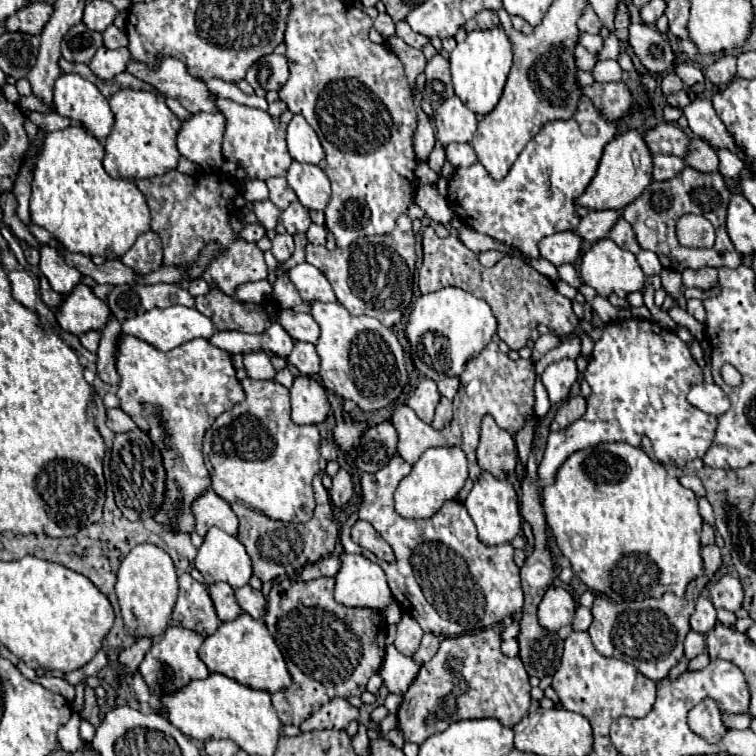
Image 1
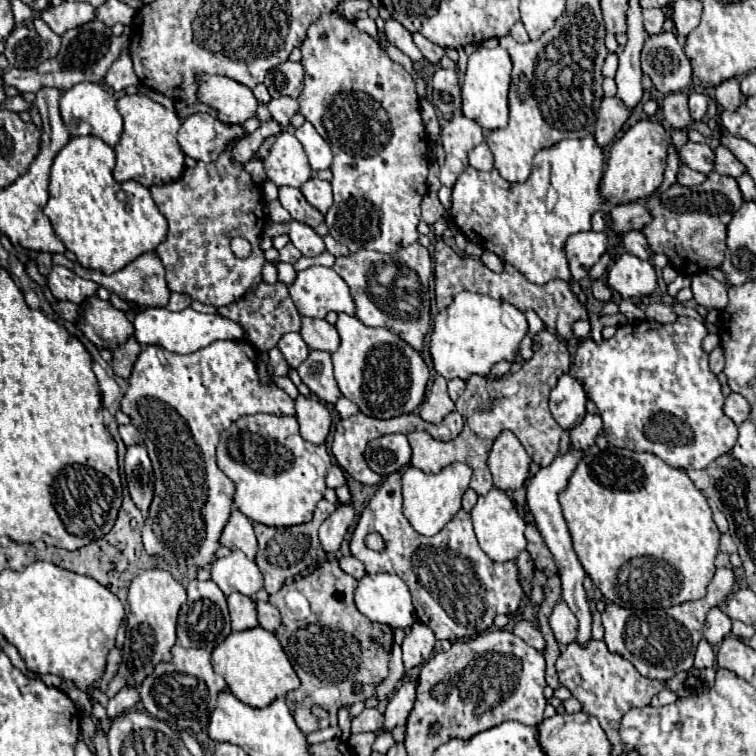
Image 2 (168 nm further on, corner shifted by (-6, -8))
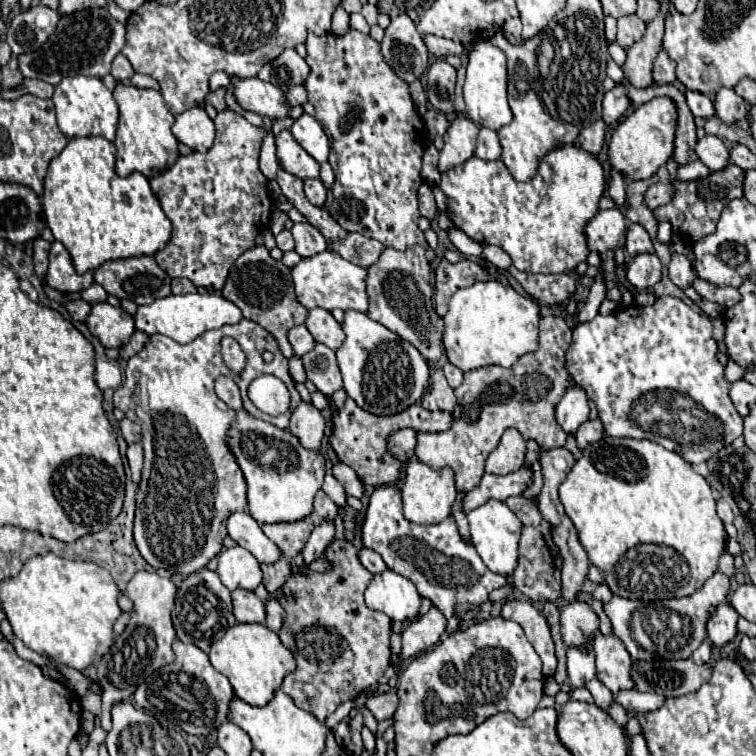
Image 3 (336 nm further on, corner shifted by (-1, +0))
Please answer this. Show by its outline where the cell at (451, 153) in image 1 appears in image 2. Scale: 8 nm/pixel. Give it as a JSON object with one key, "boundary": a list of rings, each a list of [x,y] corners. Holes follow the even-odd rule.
{"boundary":[[[480,143],[476,149],[472,149],[468,159],[470,159],[470,165],[478,171],[492,171],[494,169],[494,157],[492,157],[486,143]]]}

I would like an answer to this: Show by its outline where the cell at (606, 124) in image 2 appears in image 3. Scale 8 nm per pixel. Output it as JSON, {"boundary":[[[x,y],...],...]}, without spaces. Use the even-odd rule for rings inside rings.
{"boundary":[[[597,119],[597,121],[591,123],[589,127],[585,127],[585,131],[581,131],[581,135],[577,137],[577,143],[579,143],[585,151],[597,155],[597,153],[601,151],[601,147],[603,147],[607,129],[609,129],[607,123],[605,123],[603,119]]]}

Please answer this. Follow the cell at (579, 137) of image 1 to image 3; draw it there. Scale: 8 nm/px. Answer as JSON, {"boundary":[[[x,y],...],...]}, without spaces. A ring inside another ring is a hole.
{"boundary":[[[571,143],[557,147],[541,157],[537,173],[531,181],[515,181],[501,161],[483,161],[477,157],[441,173],[439,187],[447,195],[447,215],[457,229],[467,233],[481,245],[501,247],[513,261],[513,267],[525,273],[569,273],[587,259],[583,227],[599,211],[599,199],[605,191],[605,175],[597,157],[587,153],[581,145]]]}

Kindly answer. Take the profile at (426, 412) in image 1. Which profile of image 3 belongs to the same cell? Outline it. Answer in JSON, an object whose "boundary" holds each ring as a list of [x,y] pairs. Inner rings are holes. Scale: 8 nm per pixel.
{"boundary":[[[435,369],[431,373],[431,387],[425,393],[421,405],[429,411],[453,411],[457,399],[453,395],[453,389],[447,385],[447,379],[441,369]]]}

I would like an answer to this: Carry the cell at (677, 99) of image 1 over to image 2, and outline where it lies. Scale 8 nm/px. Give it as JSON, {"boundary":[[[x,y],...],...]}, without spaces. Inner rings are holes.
{"boundary":[[[690,93],[690,111],[694,121],[700,121],[708,109],[708,97],[704,93]]]}

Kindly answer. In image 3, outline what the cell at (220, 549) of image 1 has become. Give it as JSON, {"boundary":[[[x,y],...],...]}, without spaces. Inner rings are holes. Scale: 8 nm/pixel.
{"boundary":[[[235,545],[231,549],[223,549],[217,555],[219,567],[217,567],[217,575],[221,577],[221,583],[227,589],[249,589],[253,591],[259,583],[261,583],[261,569],[259,569],[259,561],[243,547]]]}

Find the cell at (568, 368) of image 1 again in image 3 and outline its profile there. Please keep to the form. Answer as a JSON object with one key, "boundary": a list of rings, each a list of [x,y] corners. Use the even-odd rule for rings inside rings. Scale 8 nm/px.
{"boundary":[[[571,385],[565,389],[565,395],[555,407],[555,417],[565,433],[575,433],[577,427],[589,419],[589,405],[583,387]]]}

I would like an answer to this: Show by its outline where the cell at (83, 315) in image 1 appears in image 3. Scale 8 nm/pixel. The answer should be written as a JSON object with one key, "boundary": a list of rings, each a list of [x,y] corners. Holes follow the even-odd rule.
{"boundary":[[[93,303],[85,325],[91,335],[103,343],[103,347],[121,347],[135,331],[133,317],[125,309],[109,303]]]}

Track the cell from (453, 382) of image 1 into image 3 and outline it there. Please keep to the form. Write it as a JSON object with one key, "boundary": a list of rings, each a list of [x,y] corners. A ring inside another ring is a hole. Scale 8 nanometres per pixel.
{"boundary":[[[445,363],[445,365],[443,365],[443,373],[445,373],[445,377],[447,377],[447,383],[449,383],[453,389],[461,385],[461,381],[463,381],[463,371],[461,371],[461,369],[453,367],[451,363]]]}

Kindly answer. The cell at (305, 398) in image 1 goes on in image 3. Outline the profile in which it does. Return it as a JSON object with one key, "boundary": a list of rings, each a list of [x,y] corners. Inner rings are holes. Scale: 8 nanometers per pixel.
{"boundary":[[[301,401],[297,405],[297,409],[291,413],[289,431],[301,441],[303,447],[309,447],[309,449],[317,451],[321,447],[321,441],[323,441],[325,419],[313,403]]]}

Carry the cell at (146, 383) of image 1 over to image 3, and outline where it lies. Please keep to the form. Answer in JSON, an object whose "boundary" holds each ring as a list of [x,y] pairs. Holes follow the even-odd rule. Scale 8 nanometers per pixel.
{"boundary":[[[247,319],[233,327],[205,331],[187,345],[179,345],[159,333],[151,335],[145,347],[127,361],[125,383],[115,389],[115,407],[127,415],[135,415],[133,421],[143,429],[145,469],[137,491],[135,543],[153,569],[163,567],[181,575],[201,571],[221,551],[221,543],[227,535],[227,517],[233,511],[247,509],[245,479],[227,447],[227,429],[235,411],[227,407],[213,389],[219,375],[227,375],[237,383],[243,407],[251,415],[261,417],[279,429],[287,429],[289,417],[301,397],[289,377],[287,359],[281,355],[277,341],[259,323]],[[223,337],[231,337],[241,345],[247,357],[247,367],[241,373],[233,373],[225,365],[221,357]],[[265,351],[275,355],[271,363],[263,361]],[[265,373],[281,379],[291,393],[291,409],[285,415],[267,415],[247,397],[251,381]]]}

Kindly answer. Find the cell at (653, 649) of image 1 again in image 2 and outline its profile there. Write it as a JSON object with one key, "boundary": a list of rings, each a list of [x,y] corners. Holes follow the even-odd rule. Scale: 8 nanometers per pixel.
{"boundary":[[[718,569],[712,583],[708,585],[708,595],[698,601],[688,601],[682,605],[674,605],[670,609],[650,609],[644,613],[608,603],[606,611],[602,613],[602,623],[606,629],[604,641],[612,653],[618,653],[624,659],[628,659],[640,675],[664,683],[676,673],[688,671],[692,667],[696,645],[704,637],[702,629],[706,613],[712,607],[720,605],[732,593],[732,587],[734,573],[730,569]]]}

